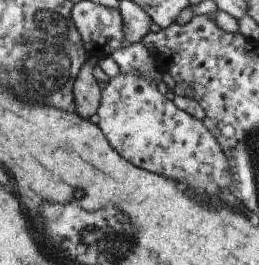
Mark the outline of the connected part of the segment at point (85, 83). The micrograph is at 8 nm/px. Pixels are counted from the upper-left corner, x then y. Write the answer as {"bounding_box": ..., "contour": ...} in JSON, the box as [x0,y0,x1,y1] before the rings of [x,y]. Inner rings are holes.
{"bounding_box":[75,56,102,118],"contour":[[[89,56],[78,74],[75,90],[75,110],[83,118],[91,118],[100,105],[102,91],[93,75],[93,68],[99,64],[100,56]]]}

